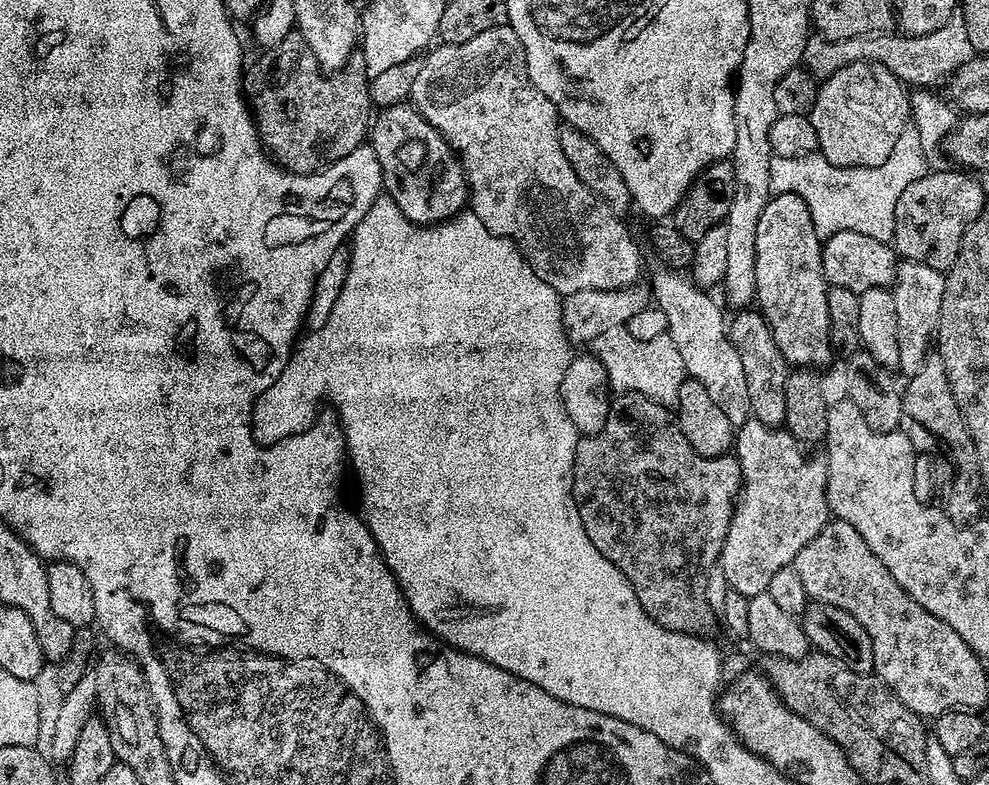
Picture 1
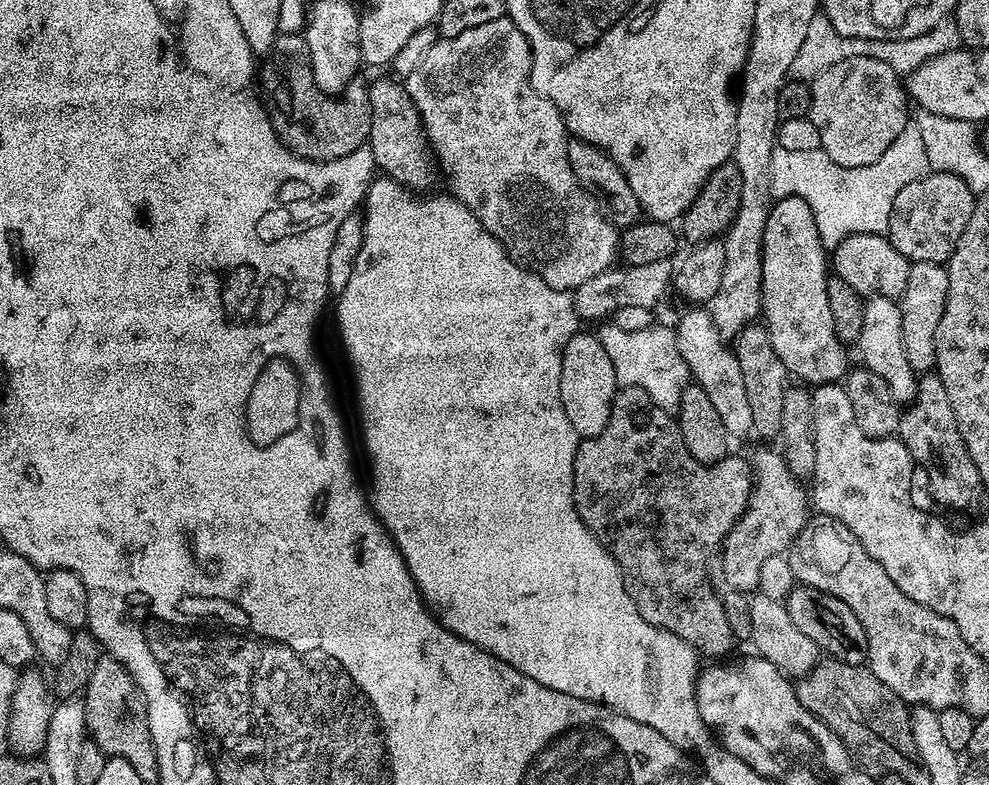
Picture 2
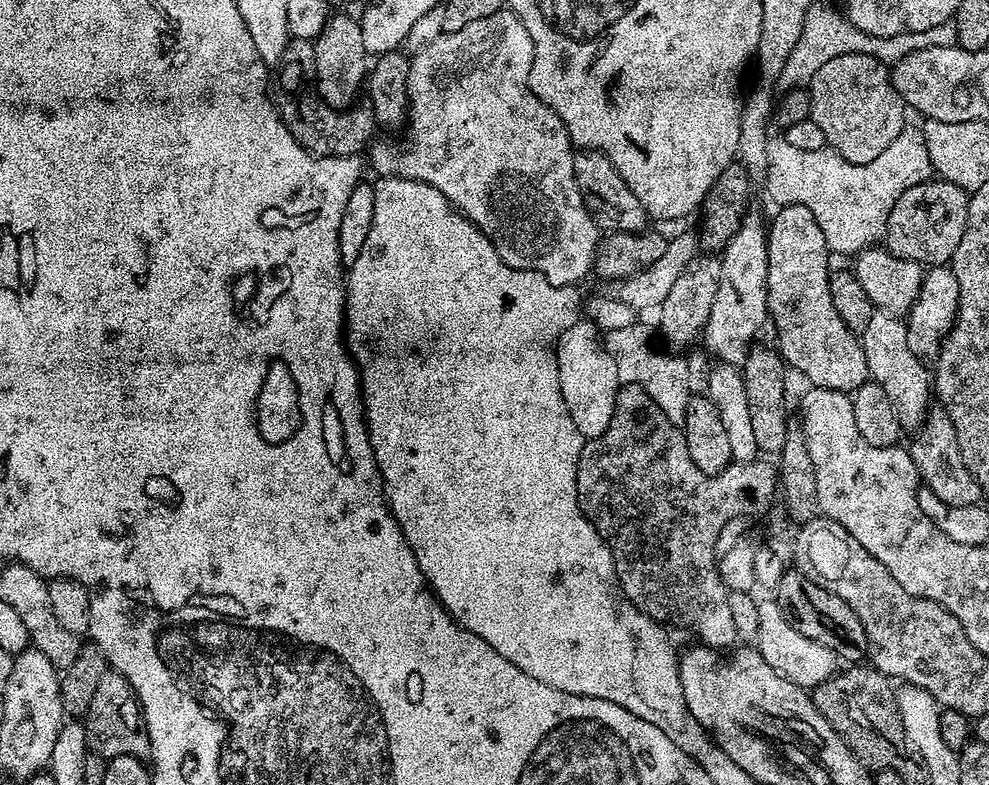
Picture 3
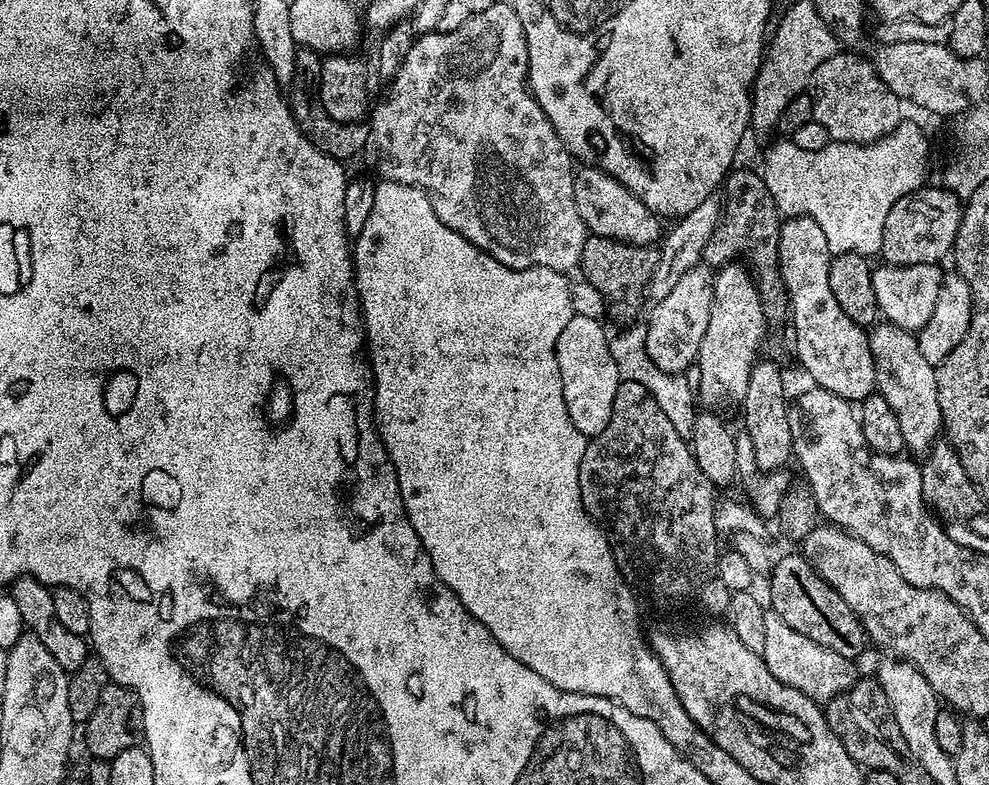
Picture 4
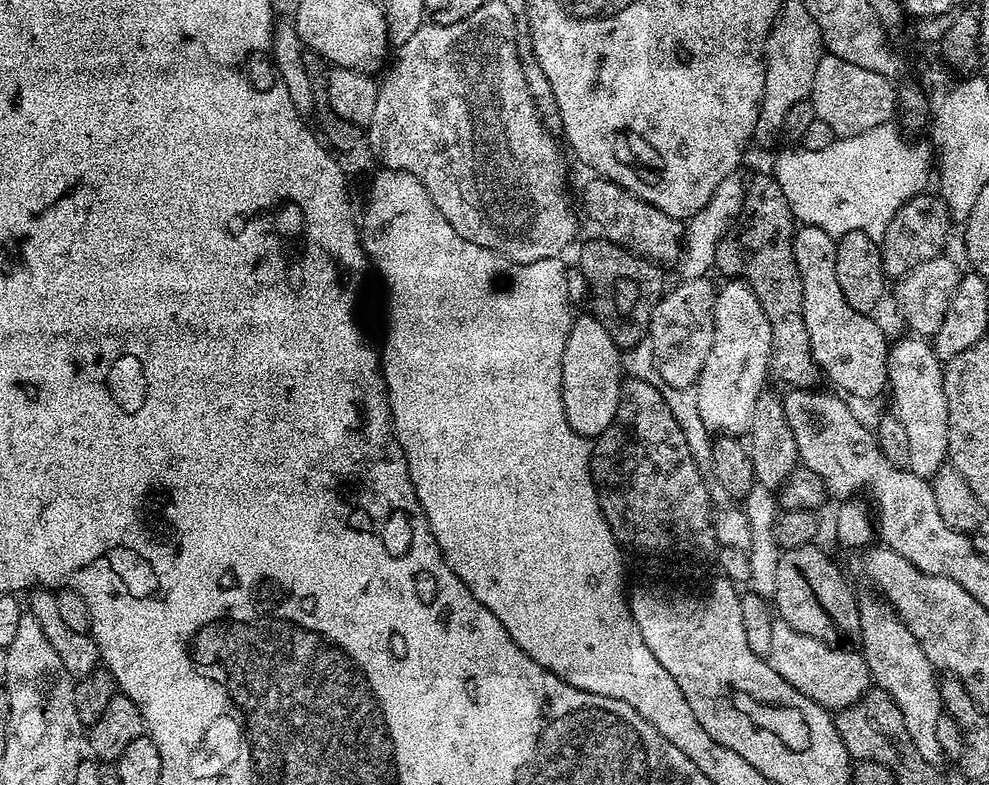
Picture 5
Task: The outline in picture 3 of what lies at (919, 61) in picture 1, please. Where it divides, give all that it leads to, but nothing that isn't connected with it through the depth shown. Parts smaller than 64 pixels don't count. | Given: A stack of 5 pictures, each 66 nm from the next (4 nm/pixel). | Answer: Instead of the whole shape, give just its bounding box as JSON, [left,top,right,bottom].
[779,2,956,90]

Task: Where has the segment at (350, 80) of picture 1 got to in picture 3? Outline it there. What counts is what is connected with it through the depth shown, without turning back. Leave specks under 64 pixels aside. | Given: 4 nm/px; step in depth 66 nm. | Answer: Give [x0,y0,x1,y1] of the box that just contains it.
[274,46,378,158]

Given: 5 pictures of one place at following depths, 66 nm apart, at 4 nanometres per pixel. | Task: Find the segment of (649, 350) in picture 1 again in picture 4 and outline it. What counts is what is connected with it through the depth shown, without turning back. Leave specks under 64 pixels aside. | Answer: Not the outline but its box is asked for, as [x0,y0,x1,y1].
[609,324,698,439]

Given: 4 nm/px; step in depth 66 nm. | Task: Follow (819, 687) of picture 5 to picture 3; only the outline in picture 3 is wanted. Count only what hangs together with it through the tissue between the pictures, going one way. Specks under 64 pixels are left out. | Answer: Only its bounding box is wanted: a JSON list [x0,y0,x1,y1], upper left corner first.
[754,598,838,690]

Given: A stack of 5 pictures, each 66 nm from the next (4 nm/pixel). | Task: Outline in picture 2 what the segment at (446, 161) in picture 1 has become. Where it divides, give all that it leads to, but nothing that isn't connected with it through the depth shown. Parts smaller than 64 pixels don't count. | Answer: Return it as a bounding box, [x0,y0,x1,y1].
[367,79,438,190]

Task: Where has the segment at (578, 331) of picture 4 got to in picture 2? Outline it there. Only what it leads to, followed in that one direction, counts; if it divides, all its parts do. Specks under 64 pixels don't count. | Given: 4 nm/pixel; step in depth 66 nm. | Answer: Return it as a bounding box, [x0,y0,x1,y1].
[559,330,617,439]

